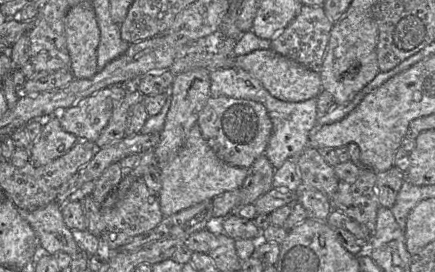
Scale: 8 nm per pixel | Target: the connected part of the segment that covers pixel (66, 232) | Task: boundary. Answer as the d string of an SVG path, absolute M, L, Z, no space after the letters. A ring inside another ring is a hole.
M53 201L34 211L18 210L36 232L41 252L49 255L62 251L71 256L83 253L74 240L72 230L63 220L61 206Z

